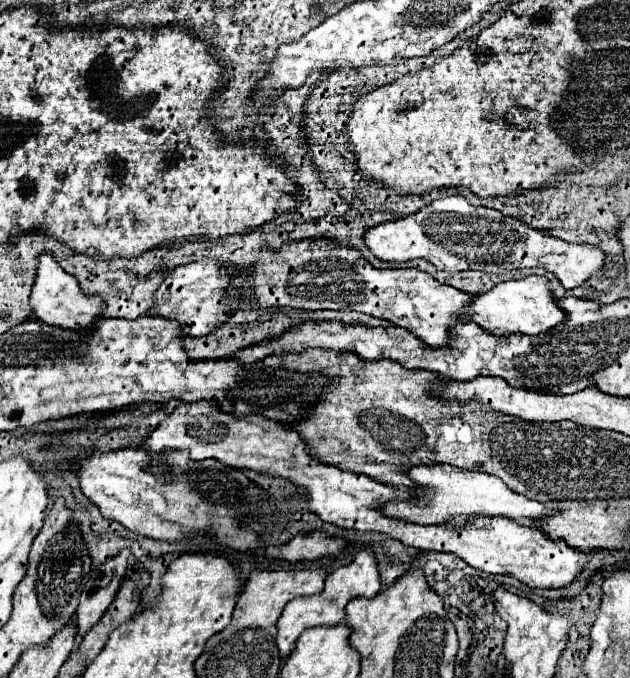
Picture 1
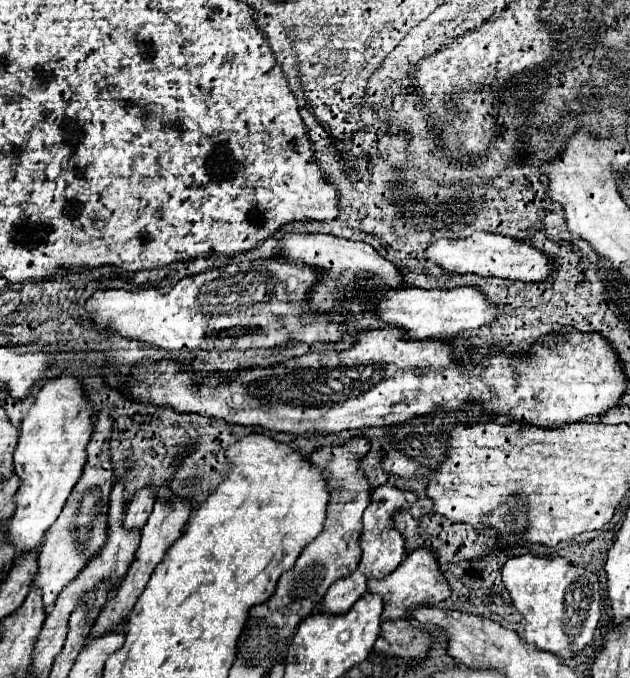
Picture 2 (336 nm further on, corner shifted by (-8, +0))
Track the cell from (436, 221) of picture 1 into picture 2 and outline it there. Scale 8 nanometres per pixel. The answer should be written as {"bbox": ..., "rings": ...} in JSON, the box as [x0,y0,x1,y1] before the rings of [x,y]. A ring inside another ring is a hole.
{"bbox":[427,233,553,281],"rings":[[[473,233],[469,239],[439,239],[427,247],[427,257],[437,261],[445,271],[475,273],[481,277],[543,281],[553,271],[549,259],[543,253],[539,253],[531,243],[515,241],[511,237],[495,233]]]}

